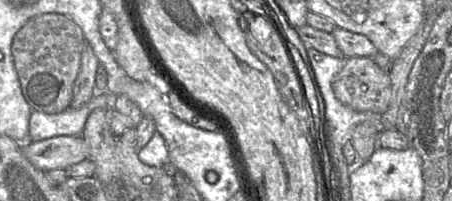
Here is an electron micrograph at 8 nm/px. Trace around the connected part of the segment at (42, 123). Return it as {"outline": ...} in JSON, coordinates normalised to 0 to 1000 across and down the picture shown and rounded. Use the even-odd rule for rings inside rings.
{"outline":[[[228,458],[175,542],[150,532],[126,567],[104,567],[73,547],[64,592],[64,701],[91,701],[122,677],[181,672],[197,572],[215,537],[248,532],[250,473]]]}

